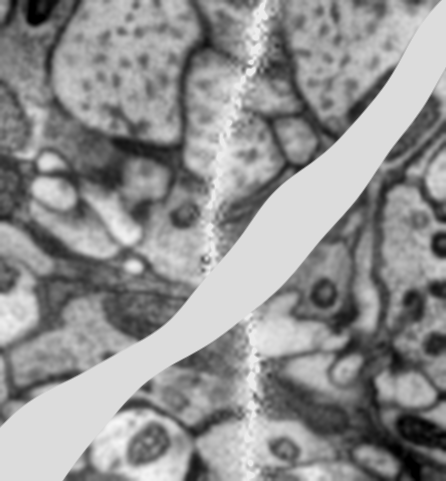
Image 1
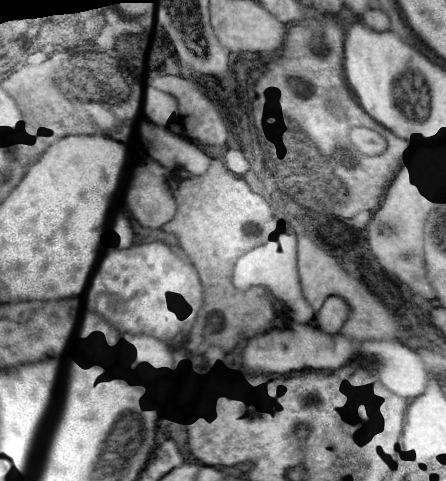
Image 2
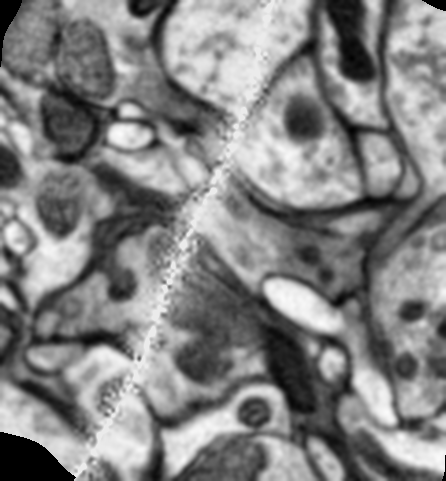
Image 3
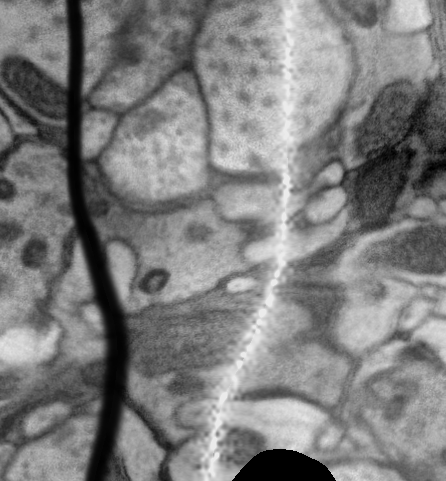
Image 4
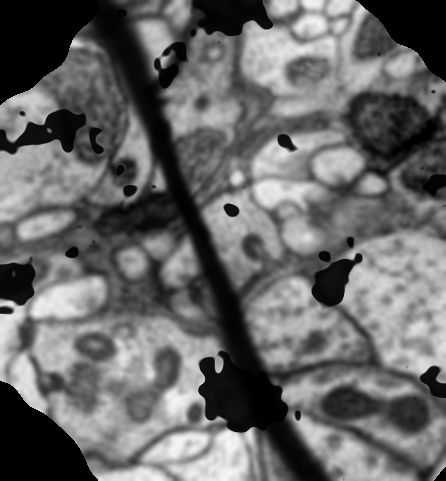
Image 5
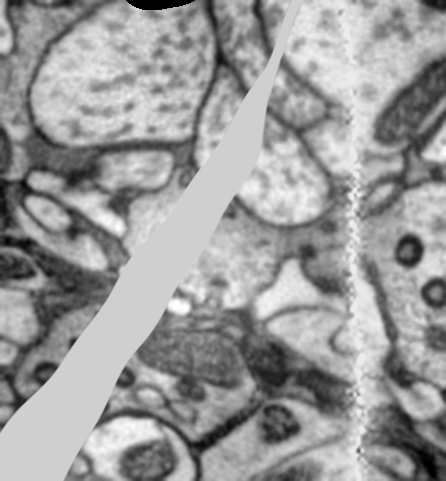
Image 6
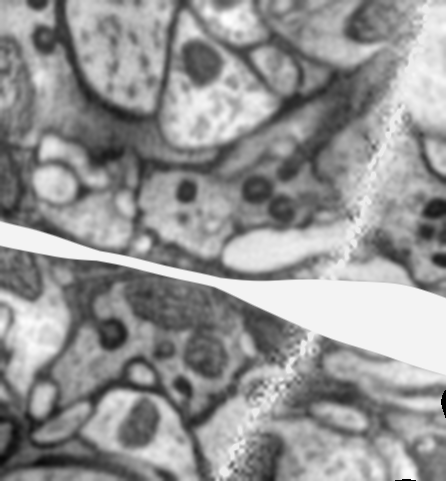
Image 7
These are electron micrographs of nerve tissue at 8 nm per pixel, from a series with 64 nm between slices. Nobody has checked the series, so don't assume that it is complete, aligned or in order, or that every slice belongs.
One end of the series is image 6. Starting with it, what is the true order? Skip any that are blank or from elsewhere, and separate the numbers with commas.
6, 2, 4, 1, 5, 3, 7

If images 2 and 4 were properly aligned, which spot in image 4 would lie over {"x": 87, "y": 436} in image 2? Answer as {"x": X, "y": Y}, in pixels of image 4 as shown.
{"x": 62, "y": 66}

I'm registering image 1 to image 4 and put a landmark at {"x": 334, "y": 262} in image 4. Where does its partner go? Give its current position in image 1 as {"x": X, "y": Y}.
{"x": 41, "y": 252}

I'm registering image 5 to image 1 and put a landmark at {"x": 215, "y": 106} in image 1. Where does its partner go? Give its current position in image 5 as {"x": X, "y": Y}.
{"x": 323, "y": 327}

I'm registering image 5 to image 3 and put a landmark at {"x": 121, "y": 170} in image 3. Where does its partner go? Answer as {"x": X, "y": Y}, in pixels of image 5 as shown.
{"x": 301, "y": 136}

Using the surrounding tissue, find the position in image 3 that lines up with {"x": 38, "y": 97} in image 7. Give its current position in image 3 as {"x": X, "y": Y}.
{"x": 119, "y": 80}

